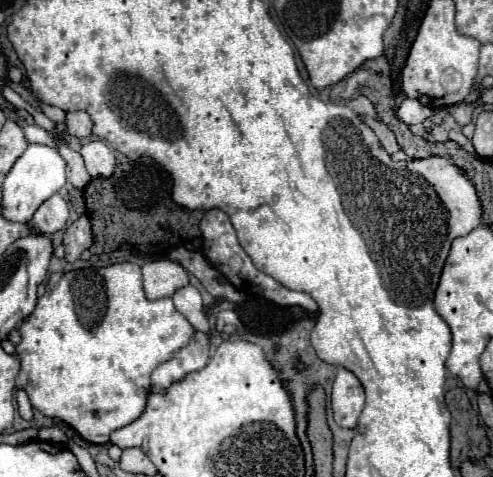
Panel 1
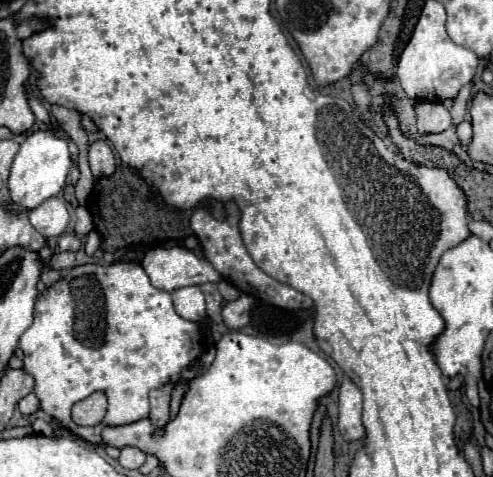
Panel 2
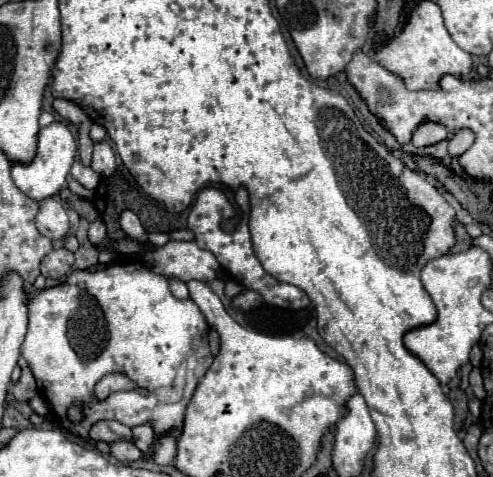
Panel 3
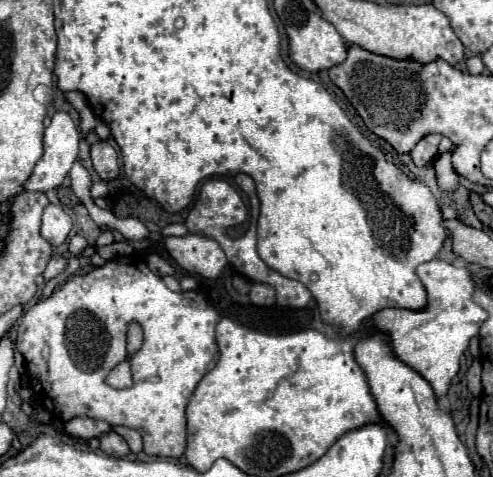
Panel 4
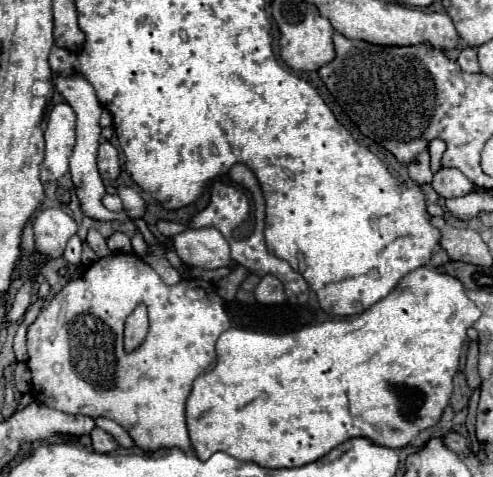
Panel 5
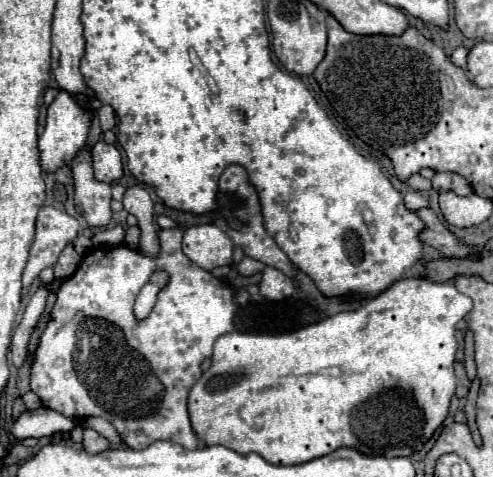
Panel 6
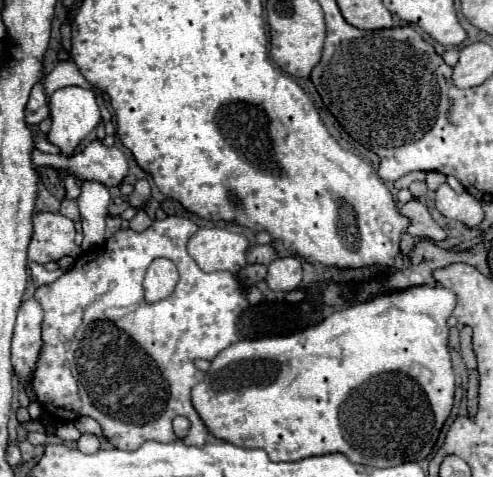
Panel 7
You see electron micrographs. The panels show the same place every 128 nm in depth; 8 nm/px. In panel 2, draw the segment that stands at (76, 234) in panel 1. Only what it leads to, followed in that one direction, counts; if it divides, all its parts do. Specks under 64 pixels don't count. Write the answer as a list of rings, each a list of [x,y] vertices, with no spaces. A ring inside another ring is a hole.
[[[62,252],[62,254],[50,254],[50,268],[52,270],[66,270],[74,266],[74,252]]]

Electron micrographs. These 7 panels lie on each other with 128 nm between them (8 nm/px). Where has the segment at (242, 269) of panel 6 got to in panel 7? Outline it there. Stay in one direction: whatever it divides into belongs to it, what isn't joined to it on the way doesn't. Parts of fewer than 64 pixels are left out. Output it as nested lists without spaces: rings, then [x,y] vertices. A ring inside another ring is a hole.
[[[266,244],[266,246],[252,246],[252,250],[250,250],[250,254],[248,254],[248,262],[250,264],[256,264],[256,262],[260,262],[260,264],[270,264],[270,262],[274,262],[278,258],[278,252],[276,252],[276,248],[274,246],[270,246],[270,244]]]

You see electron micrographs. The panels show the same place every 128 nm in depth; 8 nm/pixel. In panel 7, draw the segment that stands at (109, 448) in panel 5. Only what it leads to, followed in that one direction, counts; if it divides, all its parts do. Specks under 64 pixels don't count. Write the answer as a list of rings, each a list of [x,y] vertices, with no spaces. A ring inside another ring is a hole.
[[[82,434],[76,444],[78,444],[78,450],[84,454],[94,454],[96,450],[100,450],[100,442],[94,434]]]

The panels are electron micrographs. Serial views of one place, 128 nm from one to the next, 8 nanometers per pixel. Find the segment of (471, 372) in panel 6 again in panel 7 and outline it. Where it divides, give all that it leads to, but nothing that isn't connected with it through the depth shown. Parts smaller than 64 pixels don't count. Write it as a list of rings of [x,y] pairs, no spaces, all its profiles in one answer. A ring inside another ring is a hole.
[[[464,326],[460,330],[460,352],[462,352],[466,368],[474,370],[476,368],[476,356],[472,350],[472,328],[468,328],[468,326]]]

